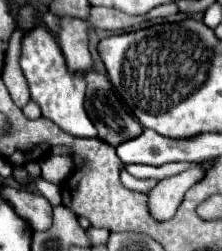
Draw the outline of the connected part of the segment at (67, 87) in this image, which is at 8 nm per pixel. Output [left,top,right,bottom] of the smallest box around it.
[19,26,97,138]

